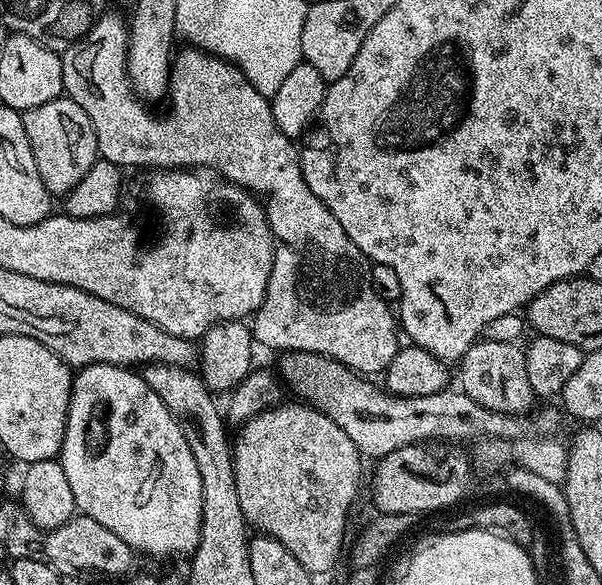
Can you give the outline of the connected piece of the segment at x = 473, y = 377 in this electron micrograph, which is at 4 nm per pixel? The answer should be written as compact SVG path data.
M479 340L468 348L460 363L463 394L472 396L476 404L484 404L492 412L505 414L530 414L535 409L536 395L528 381L526 352L521 345L513 342L491 342Z

